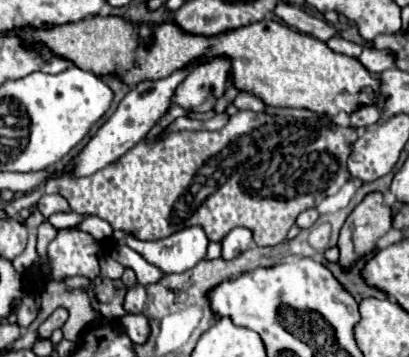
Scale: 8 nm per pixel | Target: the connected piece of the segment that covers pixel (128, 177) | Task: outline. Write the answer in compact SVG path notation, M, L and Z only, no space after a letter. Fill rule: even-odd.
M238 111L218 131L178 131L164 141L140 141L116 163L96 171L96 175L80 179L64 175L64 179L50 179L46 183L46 193L60 193L68 199L72 211L96 215L114 229L134 231L134 237L138 239L162 239L180 229L200 225L210 241L222 241L234 227L242 225L254 233L256 245L278 245L286 239L286 233L302 211L314 207L320 199L338 193L348 181L350 171L346 165L354 141L356 131L342 129L332 121L272 119L266 113Z

